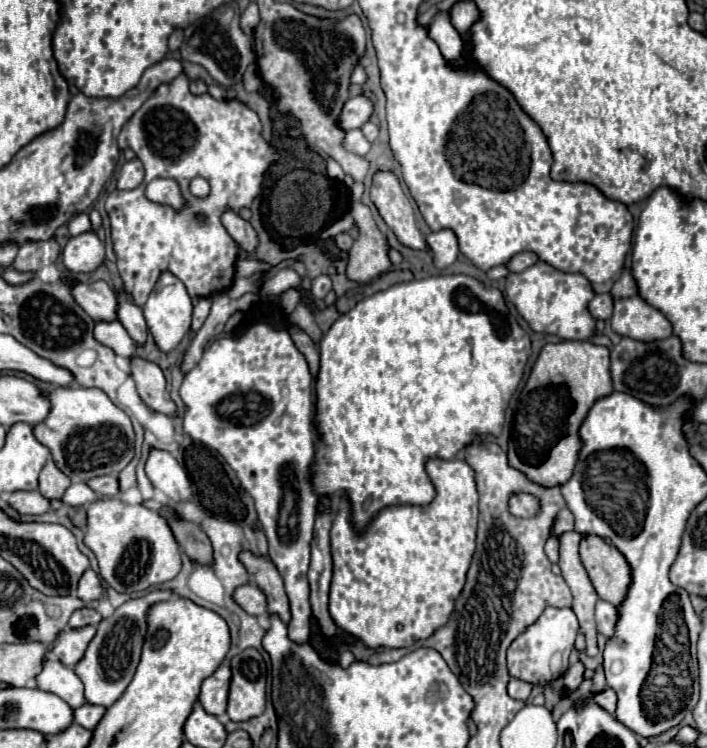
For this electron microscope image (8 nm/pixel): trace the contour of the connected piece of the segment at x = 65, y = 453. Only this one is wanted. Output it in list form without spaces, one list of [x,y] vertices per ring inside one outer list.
[[[75,386],[75,388],[57,388],[47,394],[51,394],[51,414],[47,416],[47,422],[43,422],[43,426],[35,426],[35,436],[43,446],[51,450],[53,460],[71,478],[71,482],[87,482],[95,476],[119,474],[135,458],[133,424],[129,416],[121,408],[117,408],[103,390]]]

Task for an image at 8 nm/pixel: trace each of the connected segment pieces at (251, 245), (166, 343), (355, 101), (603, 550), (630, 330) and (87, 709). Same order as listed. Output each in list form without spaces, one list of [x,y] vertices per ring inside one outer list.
[[[229,208],[221,214],[221,222],[223,222],[225,230],[229,232],[229,236],[231,236],[243,250],[247,250],[249,254],[253,254],[253,250],[255,250],[255,246],[257,246],[257,234],[255,234],[253,226],[251,226],[247,220],[243,220],[239,214],[235,214],[233,210],[229,210]]]
[[[161,272],[155,288],[151,290],[151,294],[149,294],[149,298],[143,306],[143,314],[145,314],[145,320],[147,320],[149,332],[153,334],[157,346],[163,352],[173,350],[179,344],[179,340],[189,332],[191,310],[193,310],[193,304],[191,304],[191,298],[189,298],[183,282],[177,276],[173,276],[171,272]]]
[[[367,96],[349,98],[343,106],[343,130],[361,128],[373,116],[373,102]]]
[[[583,536],[579,556],[599,598],[619,606],[631,586],[631,566],[623,554],[599,536]]]
[[[641,296],[615,300],[611,328],[621,336],[643,342],[649,342],[651,338],[669,338],[673,334],[673,326],[667,316],[649,306]]]
[[[85,704],[81,708],[75,710],[75,722],[81,724],[87,730],[95,730],[95,726],[99,724],[99,720],[103,718],[105,708],[103,706],[93,706],[93,704]]]

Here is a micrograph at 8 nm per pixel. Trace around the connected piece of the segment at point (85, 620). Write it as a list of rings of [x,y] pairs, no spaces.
[[[81,608],[81,610],[75,610],[75,614],[71,616],[69,628],[77,630],[77,628],[83,628],[83,626],[89,626],[89,624],[97,626],[101,620],[103,618],[101,618],[101,614],[97,610],[93,610],[93,608]]]

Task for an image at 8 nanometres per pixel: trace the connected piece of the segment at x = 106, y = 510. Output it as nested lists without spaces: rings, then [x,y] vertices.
[[[99,496],[95,502],[87,506],[87,532],[85,532],[85,546],[93,550],[93,554],[99,560],[99,574],[105,578],[105,582],[115,588],[117,592],[141,592],[151,586],[163,584],[167,580],[173,580],[181,570],[181,552],[179,544],[167,524],[167,520],[143,504],[125,504],[117,498]]]

